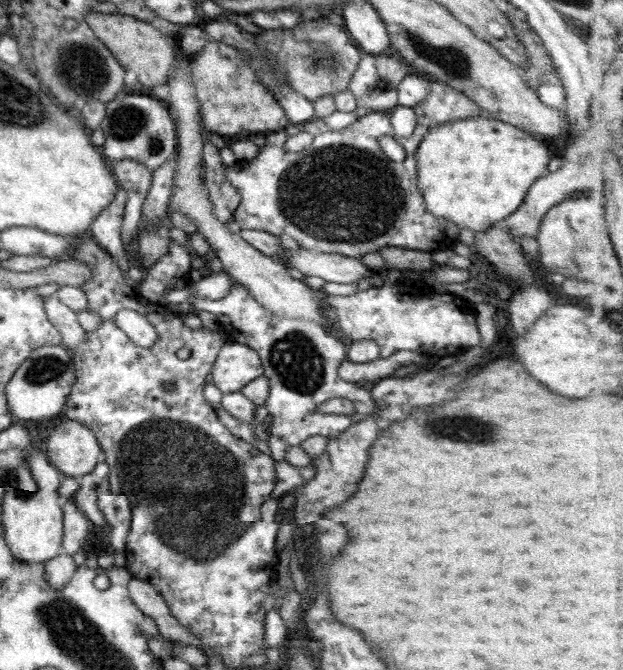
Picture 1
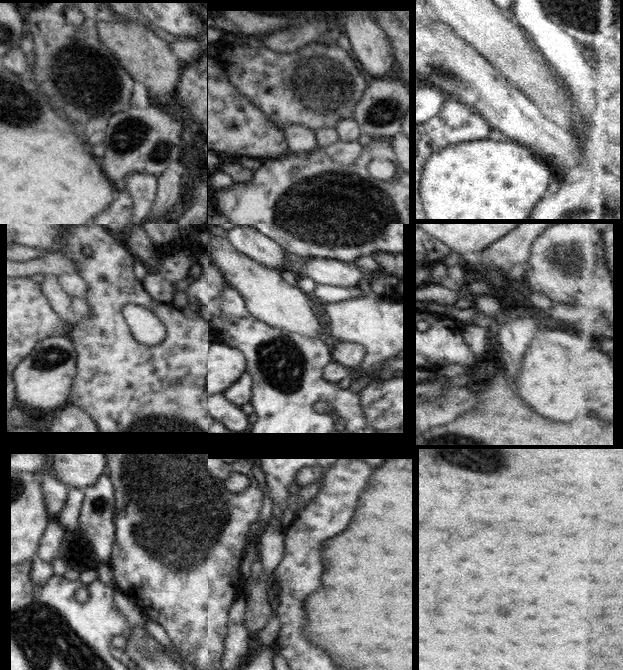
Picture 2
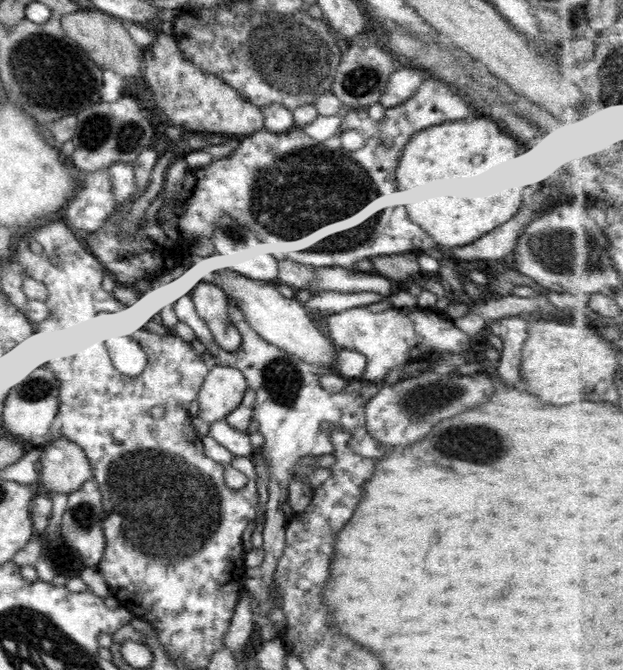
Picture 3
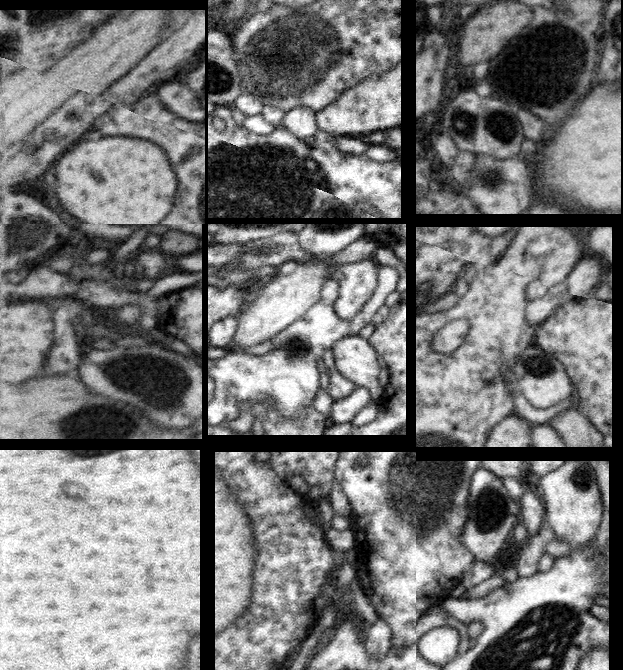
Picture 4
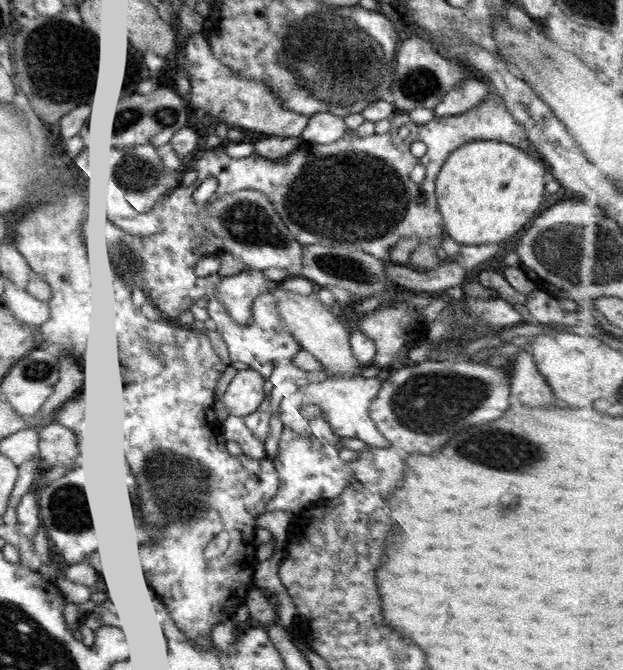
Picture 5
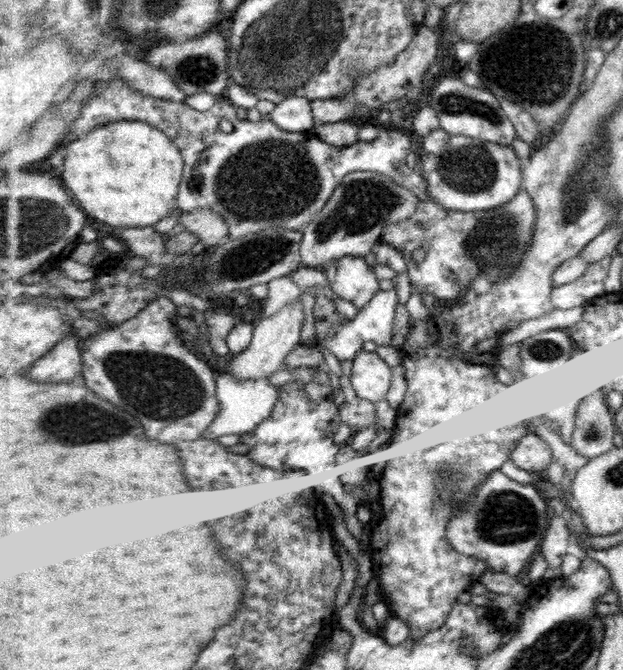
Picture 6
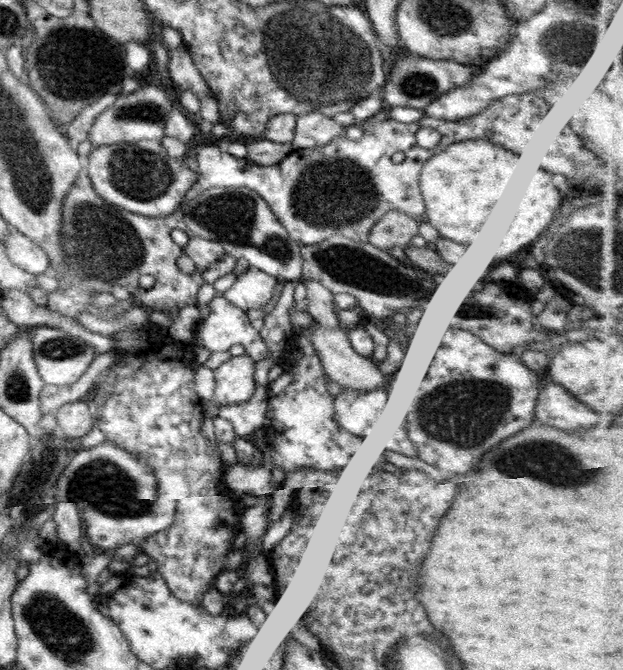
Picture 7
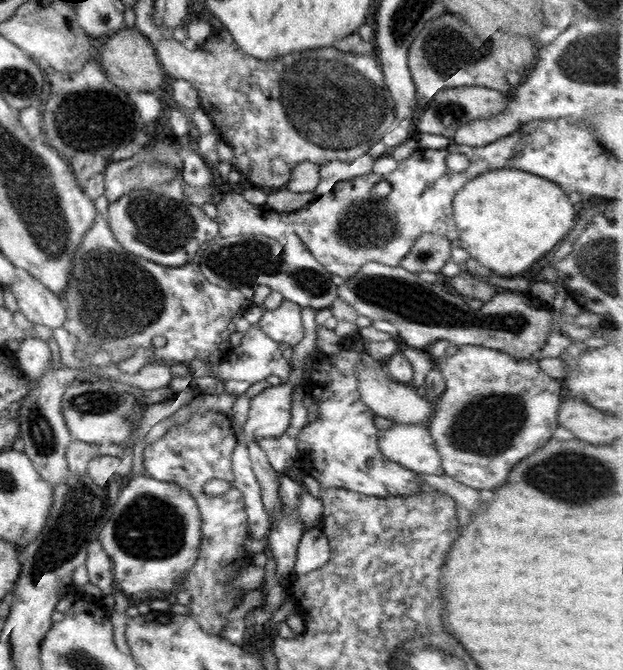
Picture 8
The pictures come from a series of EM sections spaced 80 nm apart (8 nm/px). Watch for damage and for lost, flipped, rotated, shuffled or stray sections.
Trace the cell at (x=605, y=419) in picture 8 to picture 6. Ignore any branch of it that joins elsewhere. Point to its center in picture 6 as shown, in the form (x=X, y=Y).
(x=63, y=363)

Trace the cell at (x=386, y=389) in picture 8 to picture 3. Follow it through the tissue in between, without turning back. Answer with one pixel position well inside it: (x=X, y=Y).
(x=285, y=323)

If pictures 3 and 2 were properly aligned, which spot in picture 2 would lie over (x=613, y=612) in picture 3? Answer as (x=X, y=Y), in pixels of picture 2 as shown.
(x=619, y=635)

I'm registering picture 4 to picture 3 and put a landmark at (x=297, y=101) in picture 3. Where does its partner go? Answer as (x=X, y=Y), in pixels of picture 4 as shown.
(x=285, y=99)

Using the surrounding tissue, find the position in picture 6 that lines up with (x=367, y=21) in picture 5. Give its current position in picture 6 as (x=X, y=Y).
(x=260, y=6)

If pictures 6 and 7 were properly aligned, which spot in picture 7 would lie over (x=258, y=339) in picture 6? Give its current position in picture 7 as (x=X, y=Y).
(x=343, y=343)

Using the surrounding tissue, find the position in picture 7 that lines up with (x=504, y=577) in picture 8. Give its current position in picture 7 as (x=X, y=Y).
(x=493, y=562)

